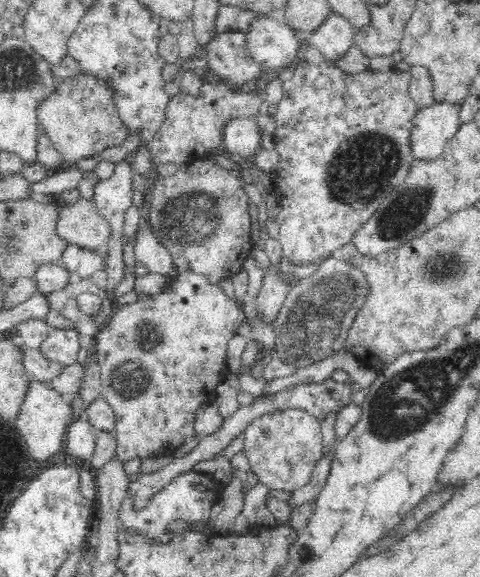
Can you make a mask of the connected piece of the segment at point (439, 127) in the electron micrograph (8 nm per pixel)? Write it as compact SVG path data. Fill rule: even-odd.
M434 101L430 106L421 108L412 120L411 145L416 160L434 160L442 154L444 145L454 136L460 128L460 112L463 103L450 103L448 101Z

